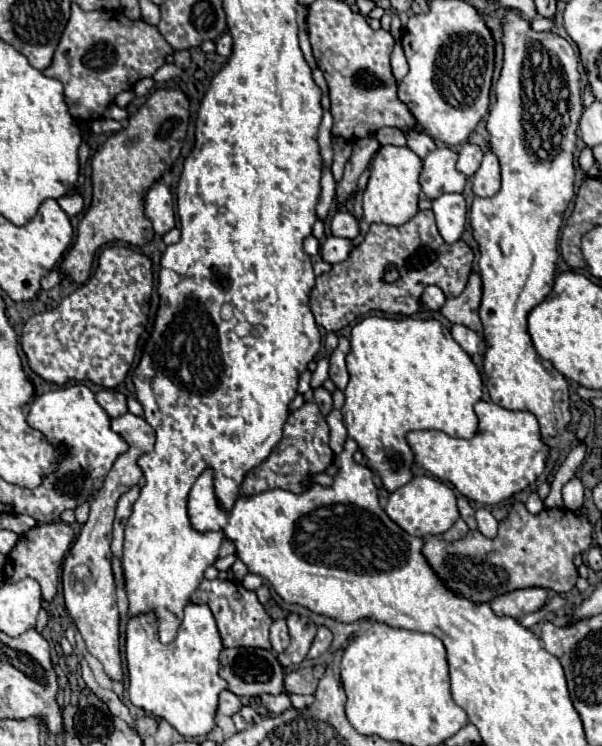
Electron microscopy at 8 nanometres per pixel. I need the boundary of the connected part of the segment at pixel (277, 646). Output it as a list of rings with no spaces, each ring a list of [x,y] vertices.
[[[276,619],[270,627],[270,643],[274,651],[284,651],[290,643],[290,635],[288,635],[288,625],[286,619]]]

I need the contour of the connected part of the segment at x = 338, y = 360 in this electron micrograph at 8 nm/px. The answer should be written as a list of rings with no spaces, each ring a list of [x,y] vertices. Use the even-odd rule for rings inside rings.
[[[342,335],[336,351],[330,355],[330,379],[336,383],[336,387],[340,391],[346,389],[348,379],[350,379],[350,373],[346,369],[346,355],[348,353],[350,353],[350,341]]]

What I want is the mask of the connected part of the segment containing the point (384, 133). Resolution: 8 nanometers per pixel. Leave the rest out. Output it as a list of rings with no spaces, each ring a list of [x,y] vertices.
[[[384,127],[382,131],[376,133],[376,139],[380,141],[380,145],[396,145],[396,147],[406,145],[404,133],[400,129],[394,129],[394,127]]]

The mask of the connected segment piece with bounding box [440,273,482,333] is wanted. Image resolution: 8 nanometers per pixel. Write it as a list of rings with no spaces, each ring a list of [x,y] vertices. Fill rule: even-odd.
[[[472,273],[466,289],[462,291],[462,295],[448,299],[442,307],[442,315],[450,321],[450,323],[458,323],[464,325],[472,331],[482,331],[482,323],[478,317],[478,307],[480,307],[480,297],[482,297],[482,281],[478,273]]]

